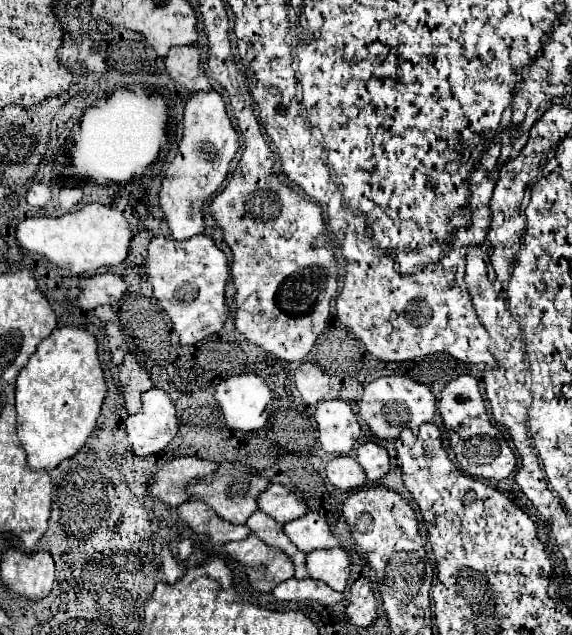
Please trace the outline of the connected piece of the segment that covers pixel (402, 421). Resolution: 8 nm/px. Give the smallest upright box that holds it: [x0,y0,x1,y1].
[357,376,435,438]

